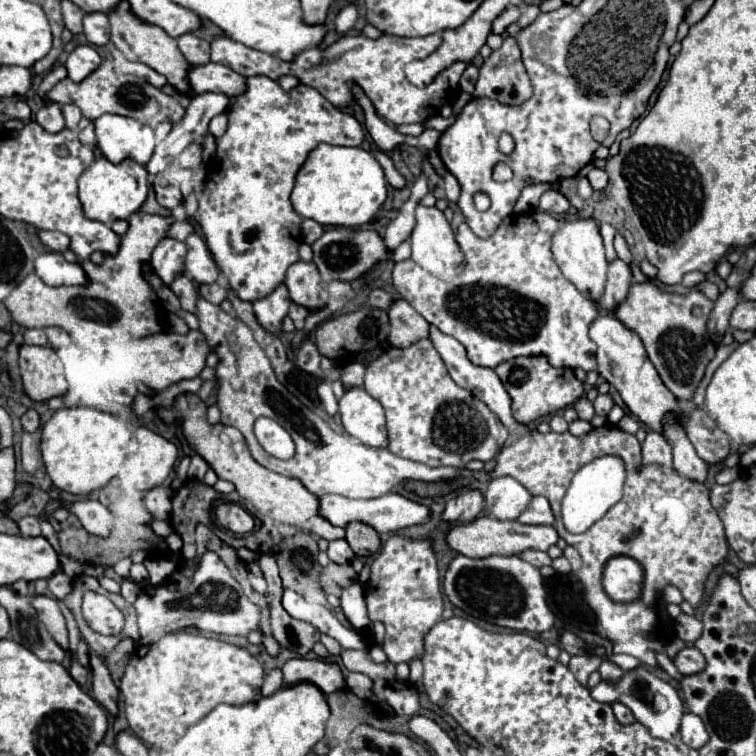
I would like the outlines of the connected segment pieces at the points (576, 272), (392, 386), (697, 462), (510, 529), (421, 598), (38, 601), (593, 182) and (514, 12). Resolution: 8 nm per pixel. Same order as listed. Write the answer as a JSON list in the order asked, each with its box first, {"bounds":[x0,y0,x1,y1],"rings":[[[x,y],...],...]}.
[{"bounds":[552,218,608,302],"rings":[[[580,218],[572,222],[564,222],[560,230],[552,238],[552,252],[554,260],[560,266],[562,274],[590,300],[600,302],[604,294],[604,282],[606,282],[606,270],[608,270],[608,260],[604,256],[604,244],[598,232],[598,224],[590,218]]]},{"bounds":[364,340,508,468],"rings":[[[430,340],[384,352],[366,368],[364,388],[384,406],[390,436],[388,450],[402,458],[434,468],[462,468],[470,460],[492,460],[508,438],[498,416],[450,378]]]},{"bounds":[664,414,708,482],"rings":[[[668,414],[664,420],[664,436],[672,444],[674,452],[674,470],[694,482],[706,482],[708,476],[708,464],[698,458],[692,442],[688,440],[684,428],[680,422],[674,418],[674,414]]]},{"bounds":[448,516,558,558],"rings":[[[480,516],[474,522],[454,526],[448,532],[448,544],[452,550],[468,556],[468,558],[486,558],[486,556],[518,556],[524,550],[542,550],[546,552],[550,546],[558,542],[558,532],[554,526],[528,526],[518,520],[496,520],[488,516]]]},{"bounds":[366,536,444,664],"rings":[[[390,536],[380,554],[374,558],[372,576],[366,582],[366,604],[368,616],[386,626],[384,652],[392,664],[408,664],[414,658],[422,658],[424,636],[436,622],[442,620],[444,610],[438,562],[432,542]]]},{"bounds":[32,596,68,650],"rings":[[[34,596],[32,604],[38,612],[40,622],[46,626],[46,630],[50,632],[50,636],[56,640],[56,644],[62,650],[68,650],[68,630],[66,630],[66,620],[60,612],[60,606],[54,598],[48,596]]]},{"bounds":[586,168,608,190],"rings":[[[598,168],[590,170],[586,178],[588,178],[592,190],[604,190],[604,186],[608,184],[608,174],[604,170],[598,170]]]},{"bounds":[492,6,520,34],"rings":[[[516,6],[504,10],[504,12],[494,20],[494,24],[492,24],[492,32],[494,32],[494,34],[504,34],[506,28],[508,28],[512,22],[518,20],[518,16],[520,16],[520,10],[518,10]]]}]

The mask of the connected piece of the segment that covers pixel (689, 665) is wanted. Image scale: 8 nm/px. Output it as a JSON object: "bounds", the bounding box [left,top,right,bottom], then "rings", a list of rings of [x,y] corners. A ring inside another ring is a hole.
{"bounds":[674,646,706,676],"rings":[[[686,646],[684,650],[678,652],[678,656],[674,658],[674,664],[676,664],[680,674],[692,676],[692,674],[698,674],[698,672],[702,672],[706,668],[706,658],[702,656],[700,650]]]}

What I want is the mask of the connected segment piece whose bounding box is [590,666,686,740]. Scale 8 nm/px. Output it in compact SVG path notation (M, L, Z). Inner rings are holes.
M644 666L626 672L618 684L610 684L610 682L602 680L598 686L590 688L590 696L596 702L606 702L606 704L622 702L622 704L626 704L634 712L636 720L640 724L644 724L654 738L660 738L660 740L672 740L676 736L676 732L680 730L680 720L686 712L678 690L674 686L670 686L668 682L660 680L658 676L654 676L652 672L648 672Z

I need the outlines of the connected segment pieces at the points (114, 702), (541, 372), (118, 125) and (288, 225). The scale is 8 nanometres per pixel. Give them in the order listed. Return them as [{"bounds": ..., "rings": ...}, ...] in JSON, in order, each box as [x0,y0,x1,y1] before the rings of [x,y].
[{"bounds":[88,652,118,716],"rings":[[[90,652],[88,662],[90,662],[90,682],[92,682],[94,698],[98,700],[98,704],[102,708],[106,708],[110,714],[116,716],[116,712],[118,712],[118,688],[112,682],[104,660],[98,658],[94,652]]]},{"bounds":[498,356,584,424],"rings":[[[520,356],[498,364],[498,378],[502,380],[506,392],[512,398],[512,414],[522,424],[532,424],[542,416],[556,414],[566,406],[572,406],[578,398],[584,396],[584,384],[574,376],[570,368],[554,368],[542,356]]]},{"bounds":[94,114,154,164],"rings":[[[104,114],[94,120],[96,142],[102,156],[112,164],[134,160],[146,164],[154,152],[154,130],[134,118]]]},{"bounds":[196,76,364,302],"rings":[[[262,76],[246,80],[248,90],[236,98],[228,110],[228,130],[218,138],[218,150],[214,164],[208,172],[204,190],[196,192],[198,212],[196,222],[200,224],[206,244],[220,268],[228,276],[230,288],[238,298],[254,302],[272,294],[272,290],[286,280],[286,270],[290,264],[298,262],[300,248],[300,224],[302,218],[294,212],[290,204],[290,190],[294,188],[294,178],[308,158],[310,150],[320,142],[334,146],[360,146],[364,142],[364,130],[358,120],[338,108],[334,108],[318,90],[298,84],[296,88],[284,92],[278,82]]]}]

